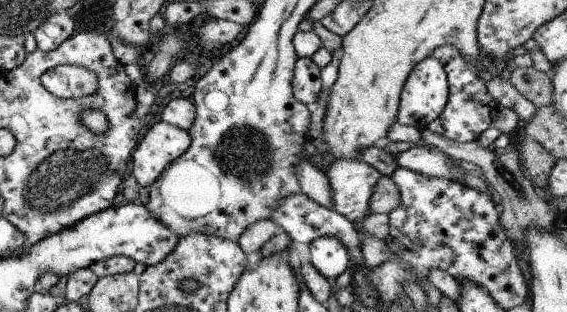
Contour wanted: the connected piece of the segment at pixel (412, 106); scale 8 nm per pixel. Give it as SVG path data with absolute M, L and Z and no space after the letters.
M433 56L425 57L413 67L410 76L403 84L396 120L401 124L413 126L422 131L428 128L430 122L441 116L441 112L447 104L448 96L448 78L443 65Z

